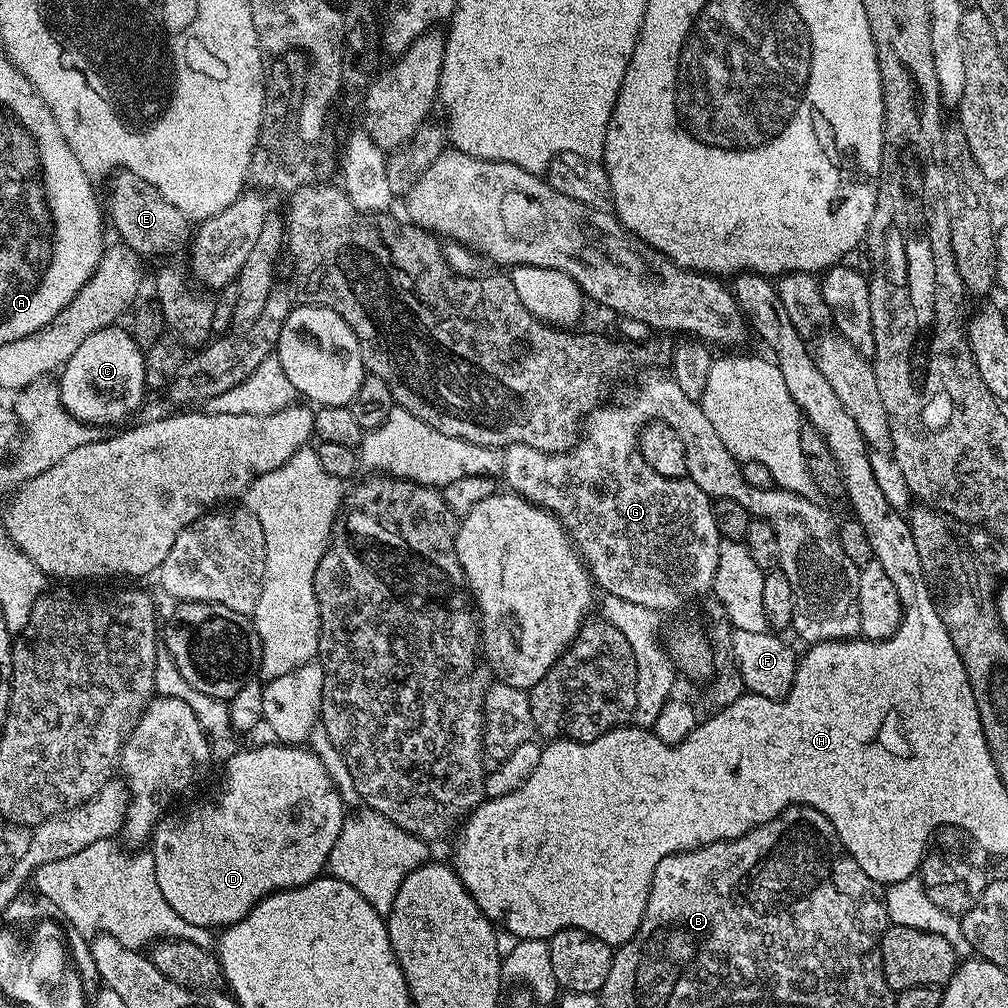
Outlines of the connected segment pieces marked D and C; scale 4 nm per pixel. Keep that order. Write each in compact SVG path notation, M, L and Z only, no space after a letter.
M279 742L261 748L245 747L234 754L228 764L223 765L222 772L224 772L224 781L220 784L220 793L213 800L208 800L205 804L190 809L185 816L165 815L153 828L150 837L150 851L154 858L154 874L158 874L158 886L165 896L166 902L170 902L170 906L174 906L176 913L182 914L182 918L186 918L186 922L194 922L194 926L213 930L223 930L228 925L236 924L242 918L246 918L246 914L250 914L252 907L265 896L270 896L274 892L281 892L287 888L297 888L303 884L308 884L321 875L328 867L330 850L334 850L334 842L338 842L338 834L342 832L346 815L343 800L339 797L334 782L327 774L326 767L322 766L322 762L307 747Z
M120 326L99 328L65 362L59 373L60 401L71 416L84 424L116 424L140 408L144 400L144 352Z

